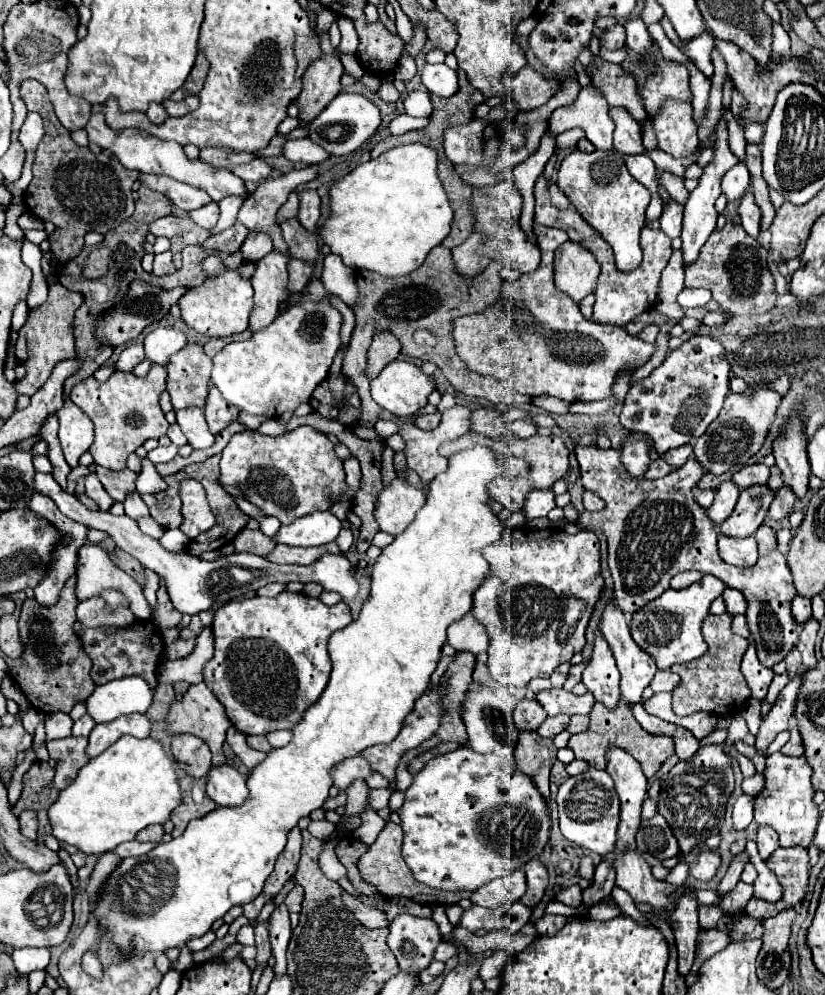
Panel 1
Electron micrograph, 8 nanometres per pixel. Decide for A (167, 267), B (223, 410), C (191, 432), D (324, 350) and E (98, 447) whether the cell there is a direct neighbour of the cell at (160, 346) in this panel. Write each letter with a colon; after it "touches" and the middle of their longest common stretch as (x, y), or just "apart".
A: apart
B: apart
C: apart
D: apart
E: touches (158, 363)

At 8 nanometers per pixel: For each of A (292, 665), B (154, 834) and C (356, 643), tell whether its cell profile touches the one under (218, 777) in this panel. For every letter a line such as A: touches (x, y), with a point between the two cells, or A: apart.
A: apart
B: apart
C: touches (243, 802)

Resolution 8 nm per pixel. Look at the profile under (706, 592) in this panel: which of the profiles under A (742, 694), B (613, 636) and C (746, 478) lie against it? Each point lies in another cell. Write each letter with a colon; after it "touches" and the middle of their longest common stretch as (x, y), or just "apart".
A: touches (704, 642)
B: touches (641, 646)
C: apart

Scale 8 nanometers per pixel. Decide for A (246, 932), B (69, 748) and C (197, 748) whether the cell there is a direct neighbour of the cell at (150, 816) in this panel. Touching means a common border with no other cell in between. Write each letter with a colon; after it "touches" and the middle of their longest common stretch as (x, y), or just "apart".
A: apart
B: touches (76, 776)
C: touches (174, 761)

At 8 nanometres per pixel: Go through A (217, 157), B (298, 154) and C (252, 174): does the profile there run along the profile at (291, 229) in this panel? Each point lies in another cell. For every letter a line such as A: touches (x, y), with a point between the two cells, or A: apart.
A: apart
B: apart
C: apart

